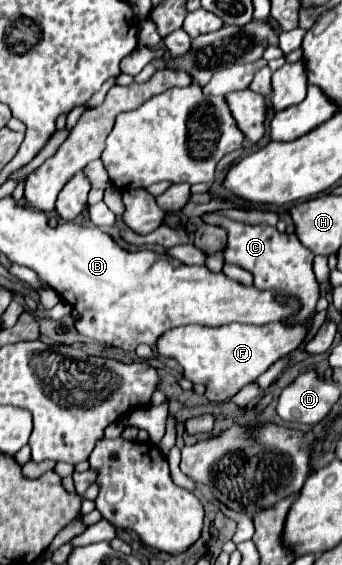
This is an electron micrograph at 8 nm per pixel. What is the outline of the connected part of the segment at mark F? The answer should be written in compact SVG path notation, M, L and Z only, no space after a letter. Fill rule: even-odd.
M187 325L169 329L157 339L157 349L165 357L173 357L185 373L185 379L203 383L207 387L207 399L215 403L229 401L243 385L255 381L267 371L279 357L295 351L305 339L305 327L287 325L223 325L223 327L201 327Z

